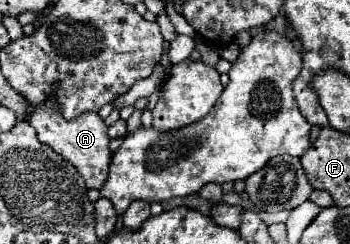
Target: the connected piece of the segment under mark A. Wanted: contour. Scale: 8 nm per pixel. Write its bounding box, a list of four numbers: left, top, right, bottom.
[24,97,112,189]

